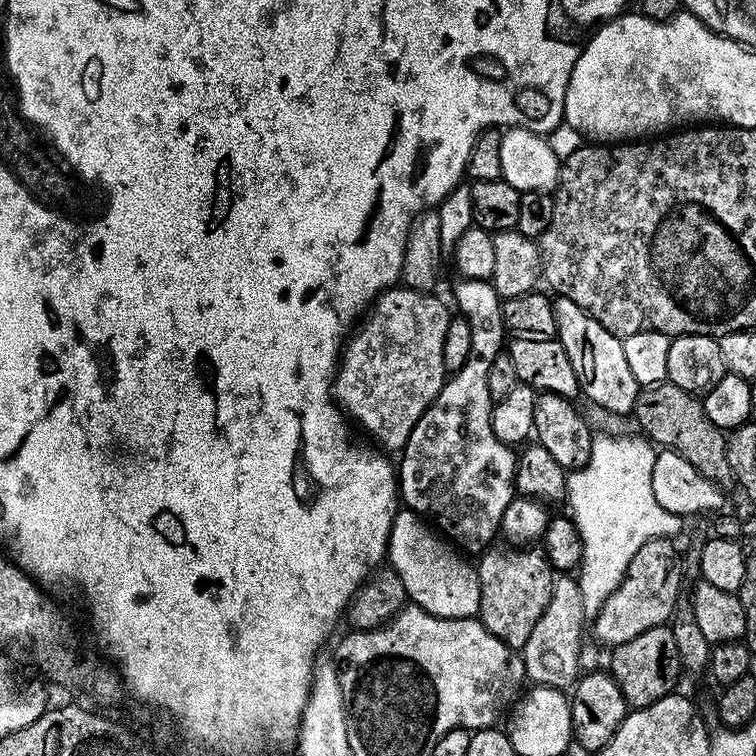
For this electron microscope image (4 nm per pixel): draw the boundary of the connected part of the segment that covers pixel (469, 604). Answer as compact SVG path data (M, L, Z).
M405 508L397 511L388 539L387 557L413 605L432 616L448 619L471 619L479 613L481 586L477 567L464 560L466 558L416 512Z

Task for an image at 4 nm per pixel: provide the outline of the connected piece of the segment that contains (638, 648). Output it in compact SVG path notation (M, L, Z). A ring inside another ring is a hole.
M671 627L651 628L630 642L622 642L611 649L610 674L622 690L622 698L629 709L645 708L677 691L676 683L682 677L682 665L678 654L678 642L674 642Z

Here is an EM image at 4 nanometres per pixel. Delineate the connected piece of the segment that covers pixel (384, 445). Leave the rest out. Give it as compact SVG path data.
M393 286L376 297L370 308L370 315L359 321L360 332L353 331L347 337L336 369L334 399L353 421L356 419L377 440L375 443L381 449L403 449L406 438L410 438L410 430L414 430L418 418L422 418L424 411L443 390L446 373L442 362L442 342L446 342L446 326L449 319L450 308L448 312L447 306L436 294Z

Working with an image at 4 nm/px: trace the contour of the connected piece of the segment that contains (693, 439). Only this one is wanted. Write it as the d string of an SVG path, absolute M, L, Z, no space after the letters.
M667 382L651 385L641 391L632 412L644 428L644 434L655 445L676 451L700 474L719 486L733 481L727 435L707 417L703 401L697 395Z

